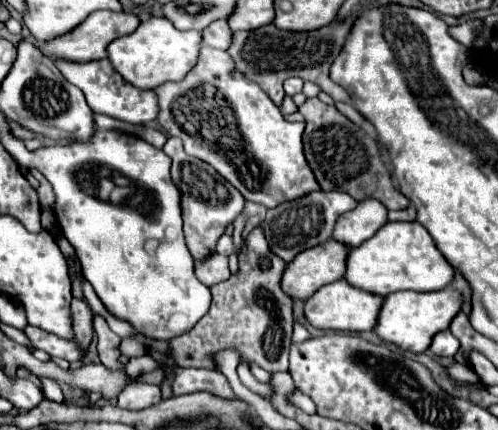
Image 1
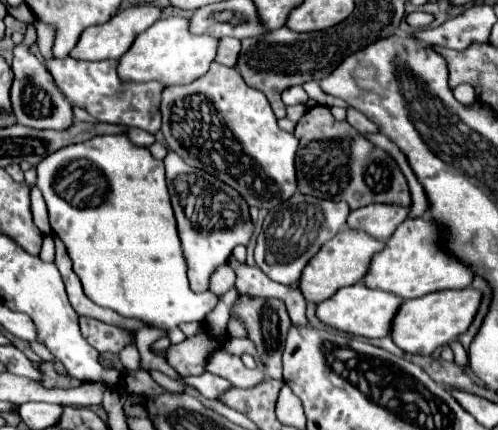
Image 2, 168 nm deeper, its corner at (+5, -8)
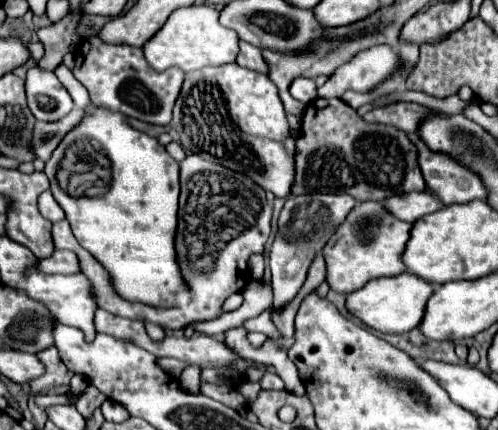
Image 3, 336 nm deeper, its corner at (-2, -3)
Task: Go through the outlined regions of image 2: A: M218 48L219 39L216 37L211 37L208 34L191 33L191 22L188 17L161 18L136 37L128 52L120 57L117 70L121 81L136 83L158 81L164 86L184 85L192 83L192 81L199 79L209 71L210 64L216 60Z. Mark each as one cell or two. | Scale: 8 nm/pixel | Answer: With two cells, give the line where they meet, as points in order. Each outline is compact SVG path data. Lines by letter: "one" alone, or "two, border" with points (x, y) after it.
A: one

